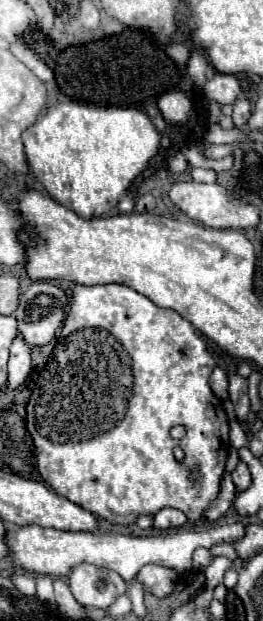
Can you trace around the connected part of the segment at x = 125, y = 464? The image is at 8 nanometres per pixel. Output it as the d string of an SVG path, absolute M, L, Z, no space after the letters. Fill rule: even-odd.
M105 284L105 286L75 286L73 298L71 298L71 310L67 314L67 320L61 328L61 334L57 338L57 344L53 348L53 354L41 372L33 394L29 398L26 408L25 426L33 438L35 444L35 456L37 456L37 470L41 478L61 496L69 498L71 502L83 506L85 510L101 516L107 522L113 524L133 524L139 516L155 516L163 508L175 508L181 510L189 522L199 522L205 518L205 512L211 508L215 498L219 496L219 482L225 472L225 462L229 456L229 422L223 410L221 400L211 392L209 388L209 376L215 368L215 360L207 352L205 342L197 336L197 330L191 322L181 318L175 310L161 308L153 304L149 298L139 294L137 290L123 286L123 284ZM183 424L187 434L181 440L171 438L171 428ZM181 446L185 452L185 458L181 462L175 460L173 448Z

